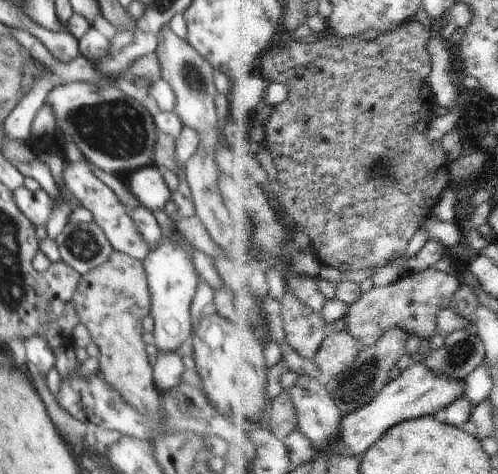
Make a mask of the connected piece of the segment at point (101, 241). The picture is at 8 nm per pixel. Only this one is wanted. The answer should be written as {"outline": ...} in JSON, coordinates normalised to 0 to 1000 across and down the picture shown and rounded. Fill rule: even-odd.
{"outline":[[[187,466],[157,475],[135,470],[108,508],[124,553],[161,580],[201,563],[231,530],[211,492]]]}

